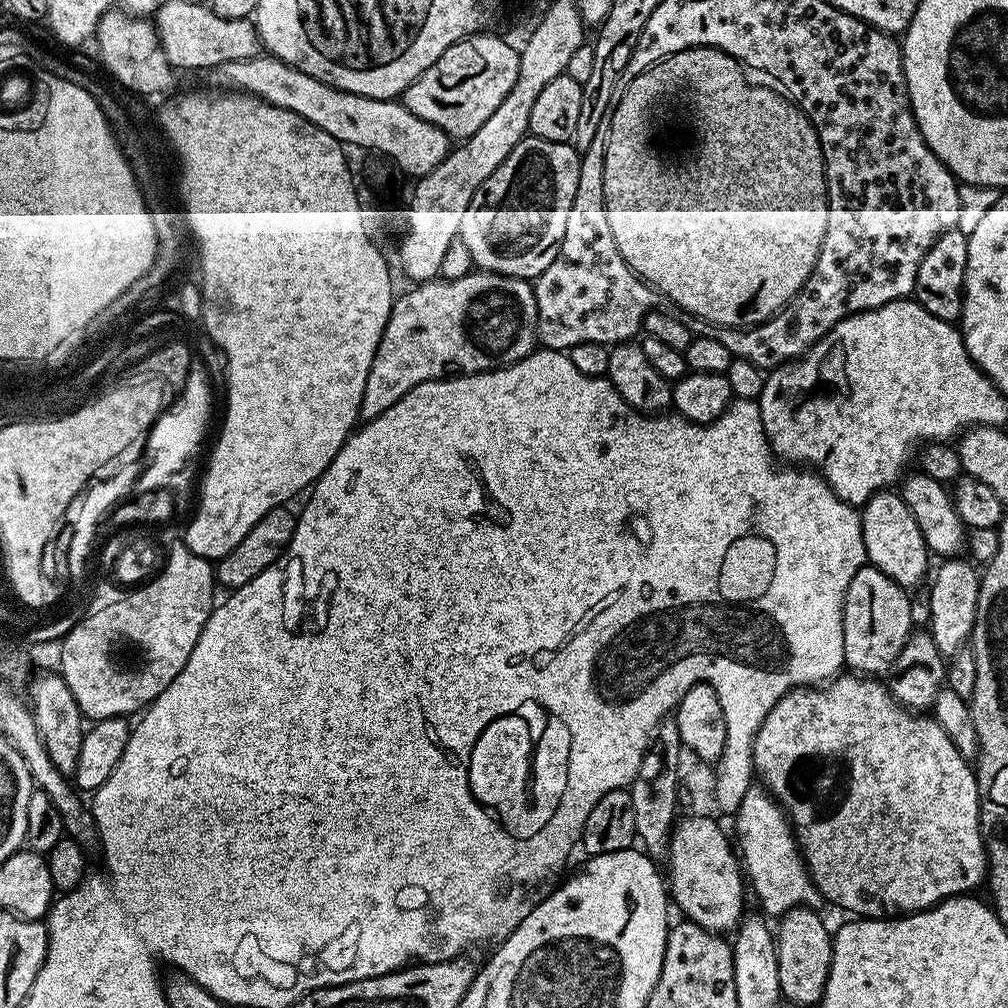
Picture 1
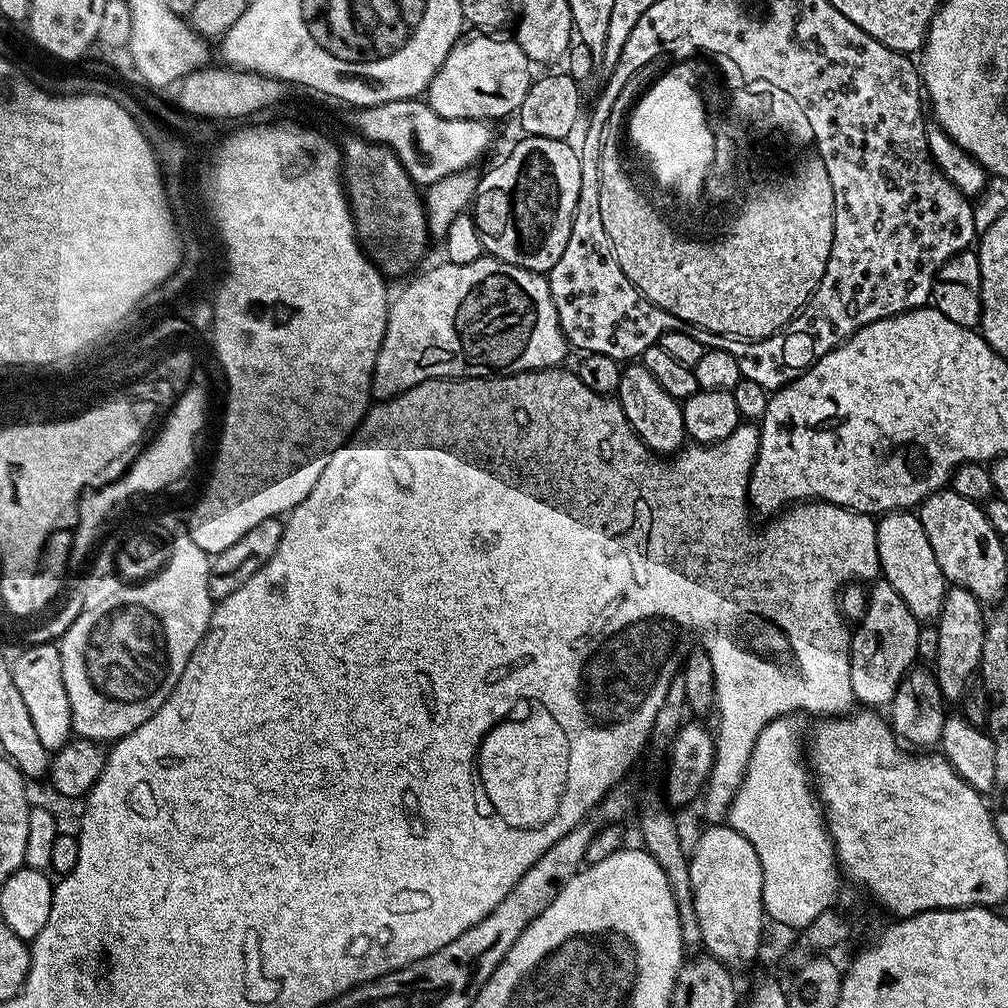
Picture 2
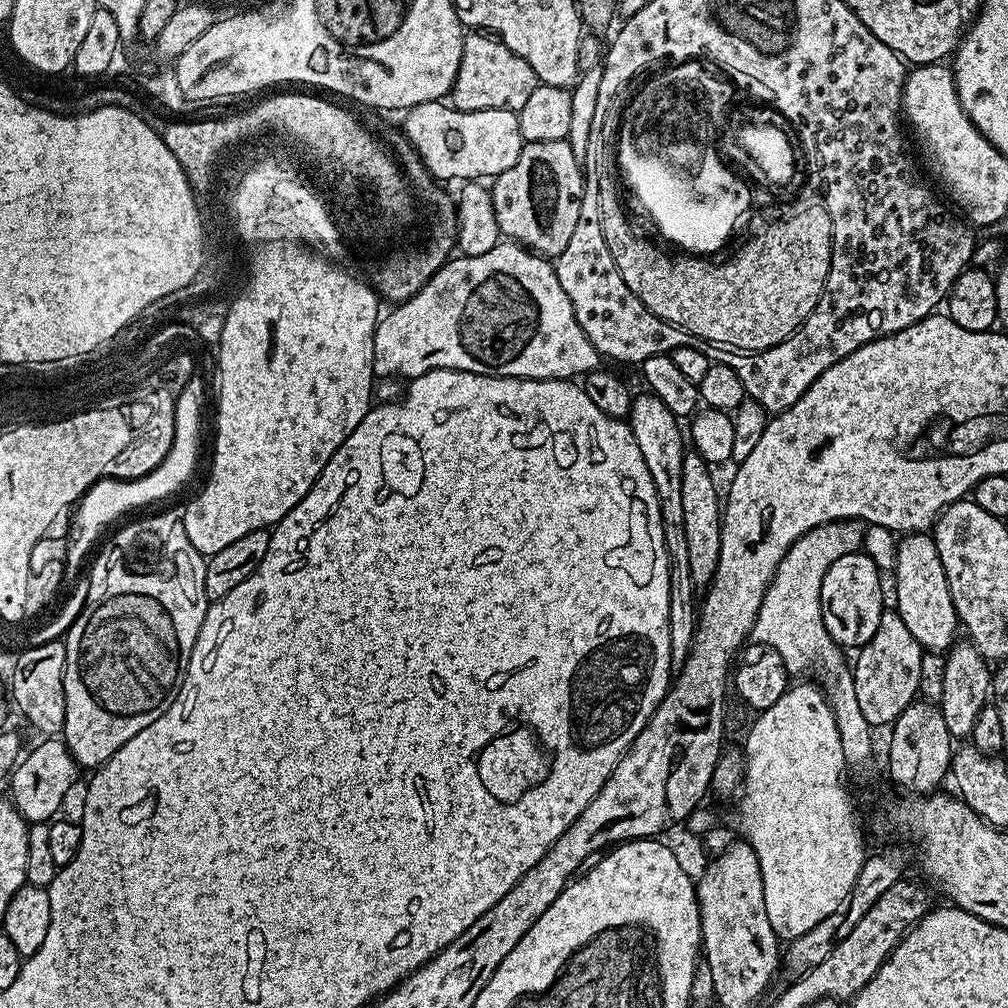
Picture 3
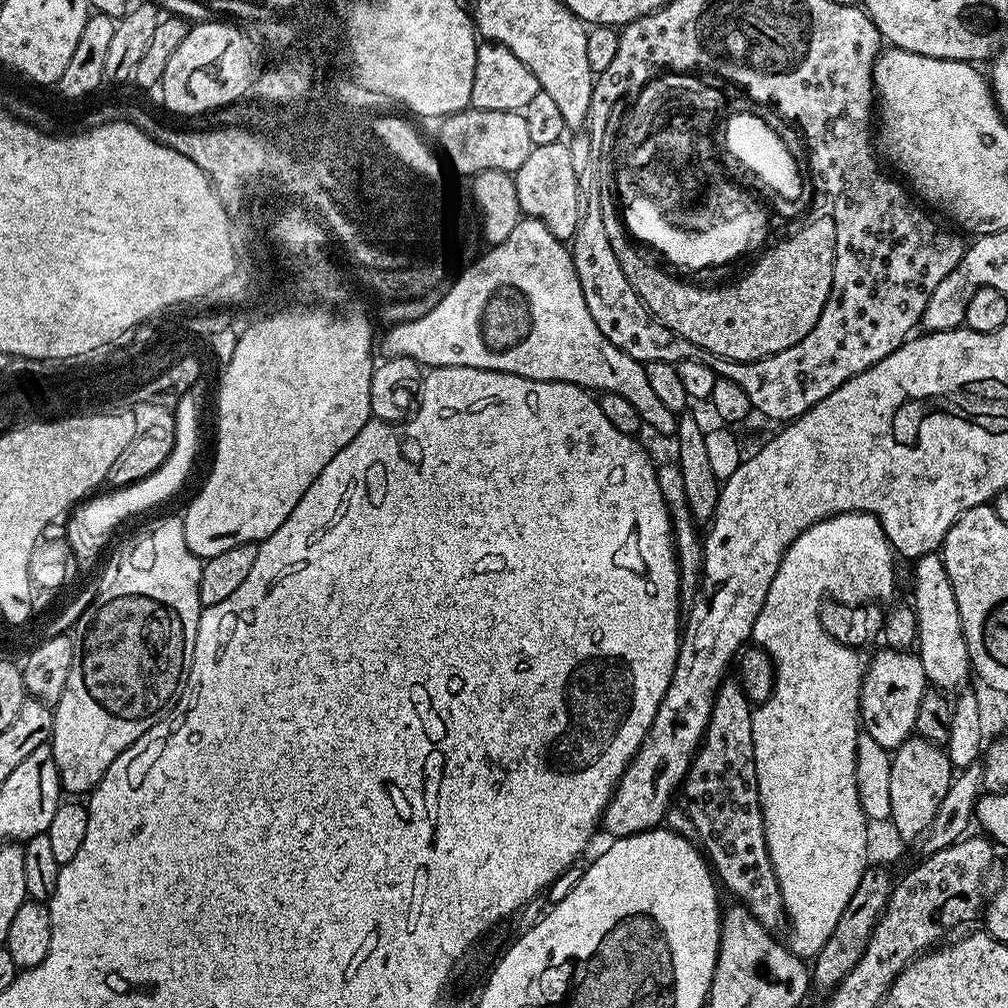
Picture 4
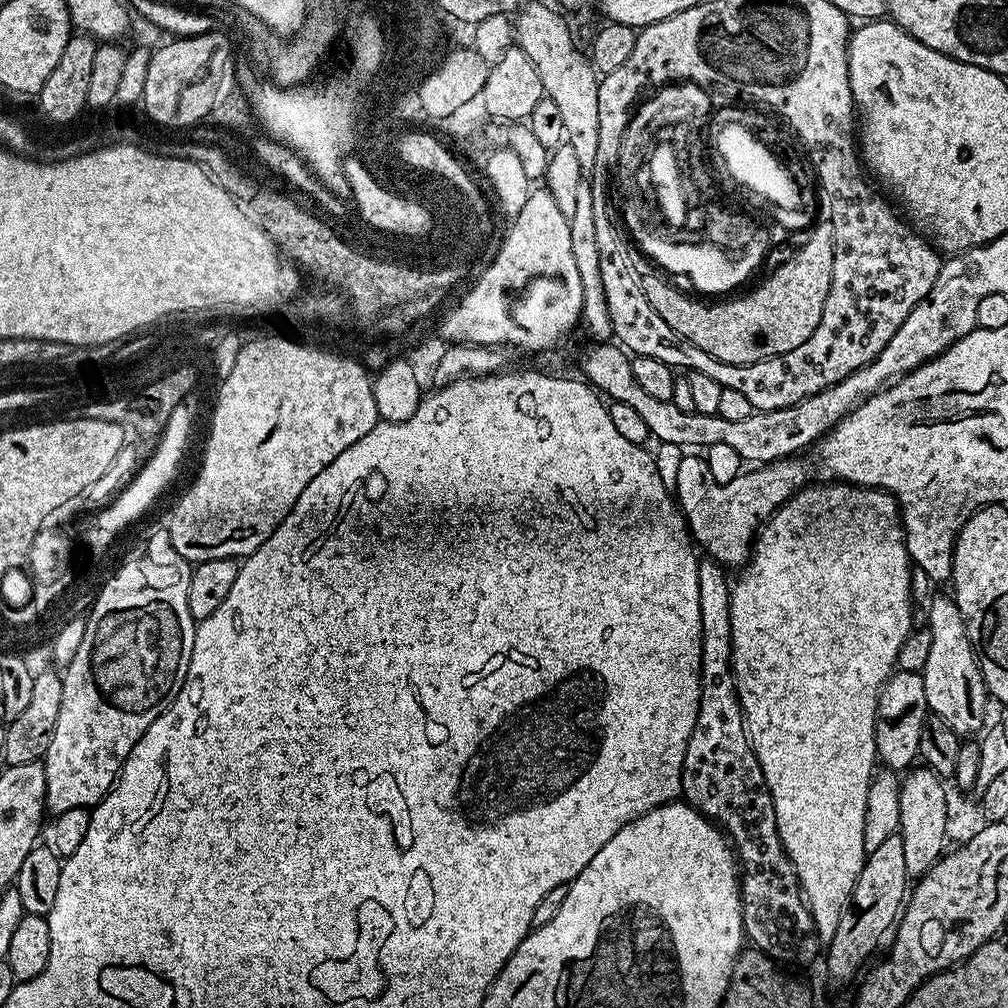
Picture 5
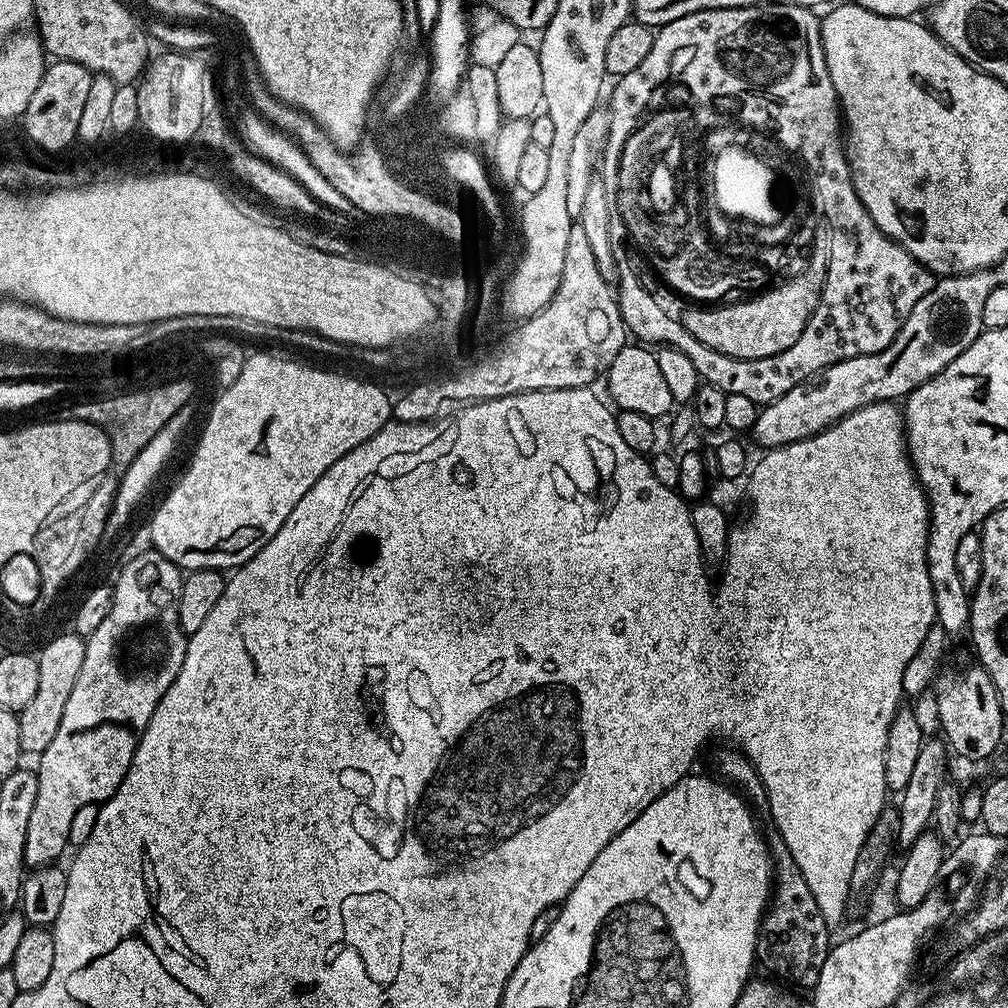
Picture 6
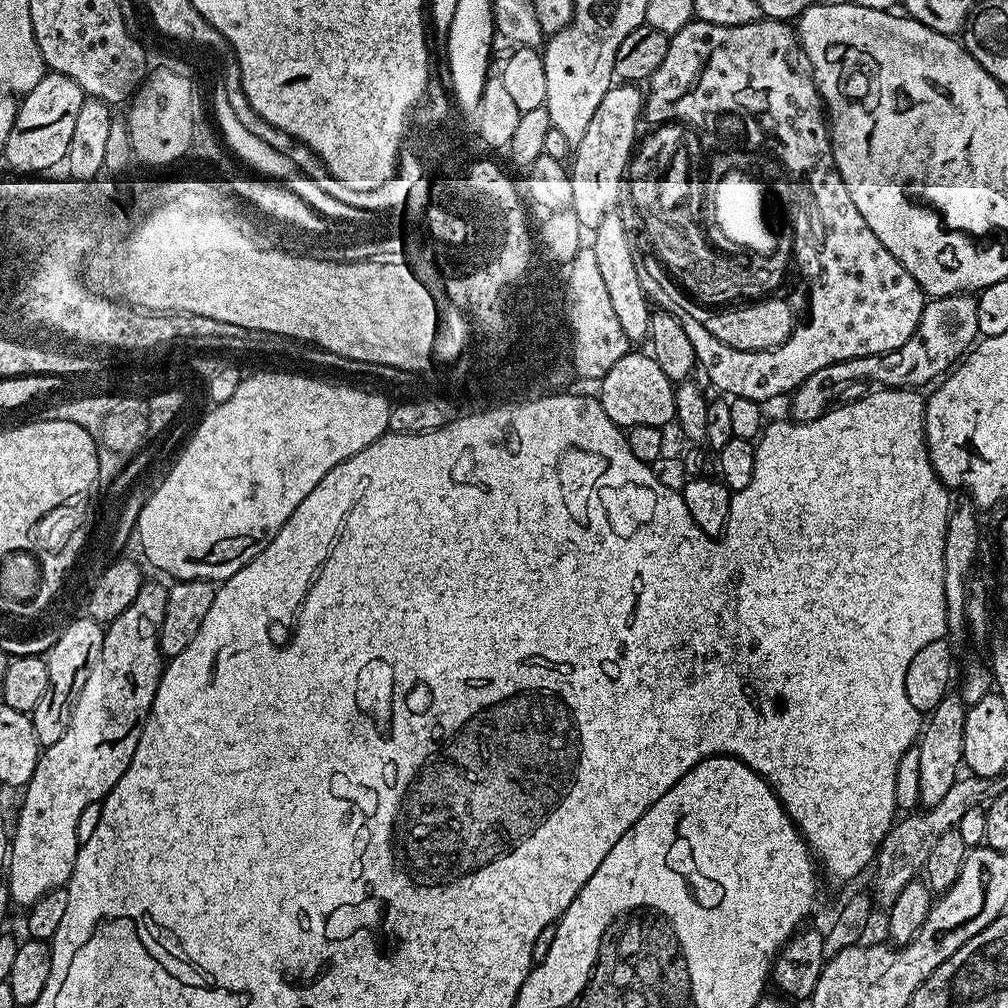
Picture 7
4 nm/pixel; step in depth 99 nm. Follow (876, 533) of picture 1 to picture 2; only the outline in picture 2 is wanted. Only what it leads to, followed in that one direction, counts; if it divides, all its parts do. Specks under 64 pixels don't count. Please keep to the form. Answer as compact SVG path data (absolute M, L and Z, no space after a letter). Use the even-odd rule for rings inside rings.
M912 510L885 512L876 520L876 528L883 579L898 590L898 598L910 606L910 614L914 614L917 620L935 621L942 610L946 581L938 566L938 558L934 558L934 550L930 550L930 538L926 538L926 530L922 530L919 515Z

